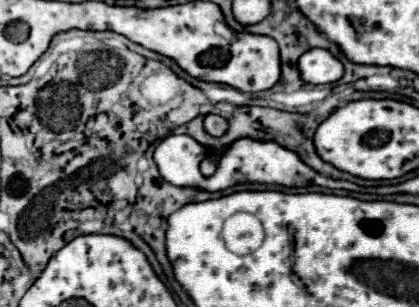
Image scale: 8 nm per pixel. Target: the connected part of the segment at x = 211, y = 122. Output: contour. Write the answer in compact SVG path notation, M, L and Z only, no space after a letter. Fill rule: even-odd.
M208 114L204 118L204 130L210 134L210 136L224 136L226 130L228 130L228 122L222 118L222 116L216 116L216 114Z

